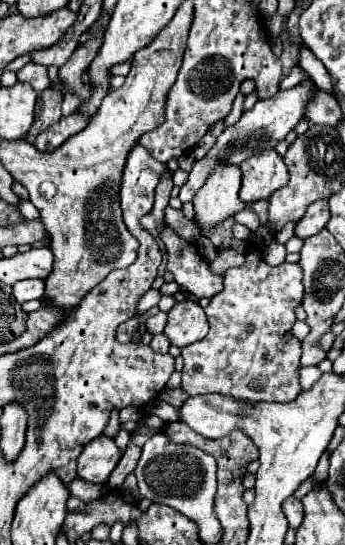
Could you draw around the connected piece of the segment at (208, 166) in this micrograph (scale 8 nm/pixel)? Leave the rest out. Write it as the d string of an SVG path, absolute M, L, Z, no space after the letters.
M305 80L301 82L299 86L295 88L289 88L289 90L281 90L277 92L273 98L267 98L267 100L259 100L253 110L245 112L239 122L231 128L225 128L223 134L217 138L217 144L211 148L211 152L203 158L203 160L197 160L193 170L189 172L189 180L185 186L181 186L181 192L179 192L179 198L181 202L191 202L193 196L197 194L197 190L205 184L207 176L215 170L217 164L221 162L231 162L231 164L241 164L243 160L247 160L249 156L253 154L259 154L263 150L273 150L281 140L285 140L285 136L305 118L305 108L307 108L307 100L311 100L311 96L315 94L315 86L313 82Z

